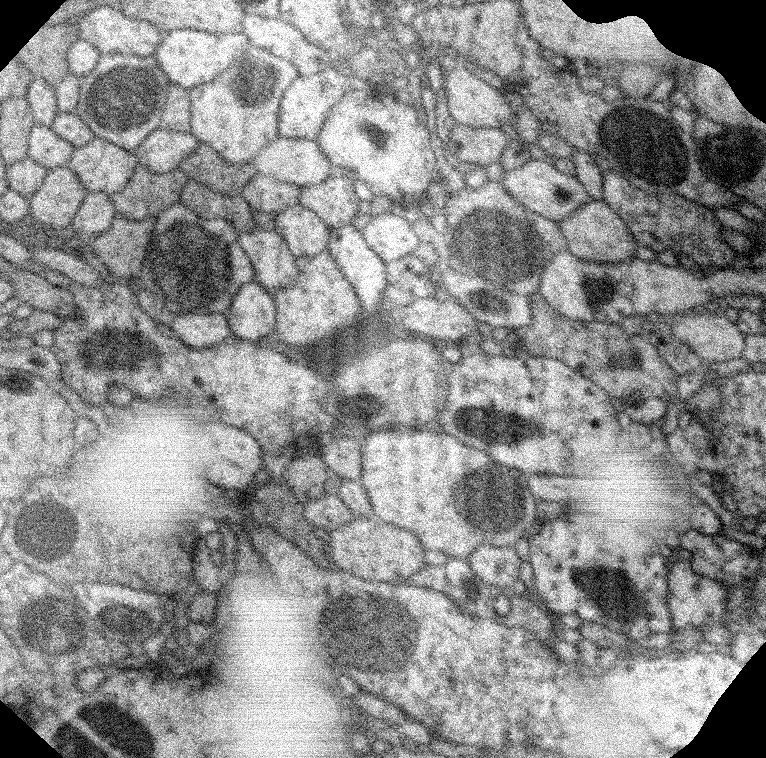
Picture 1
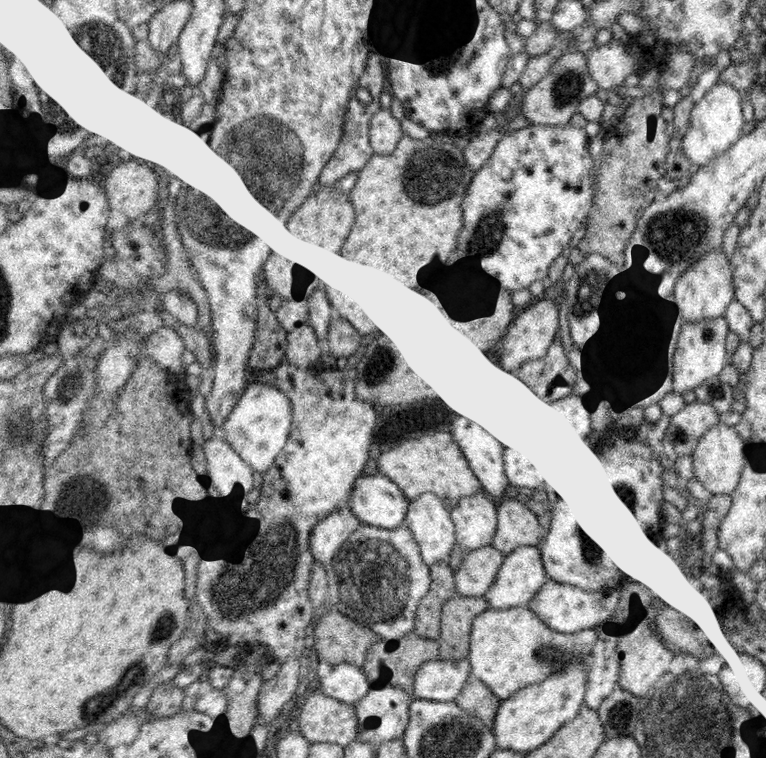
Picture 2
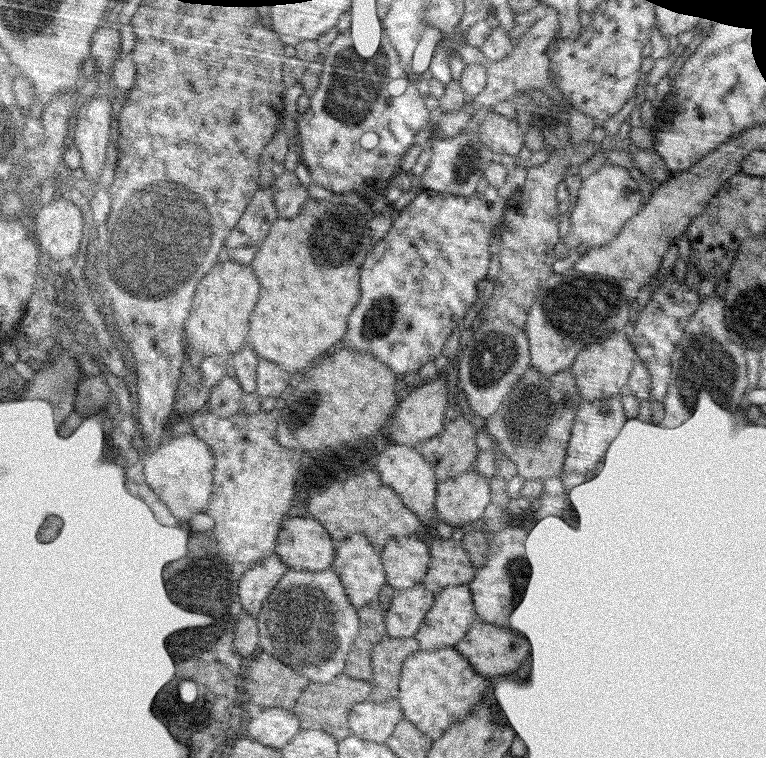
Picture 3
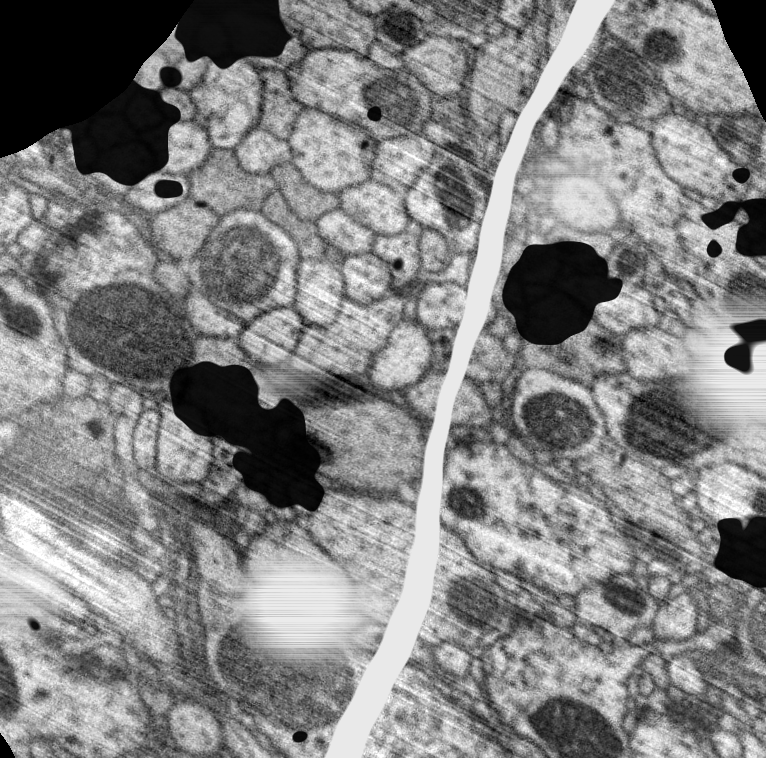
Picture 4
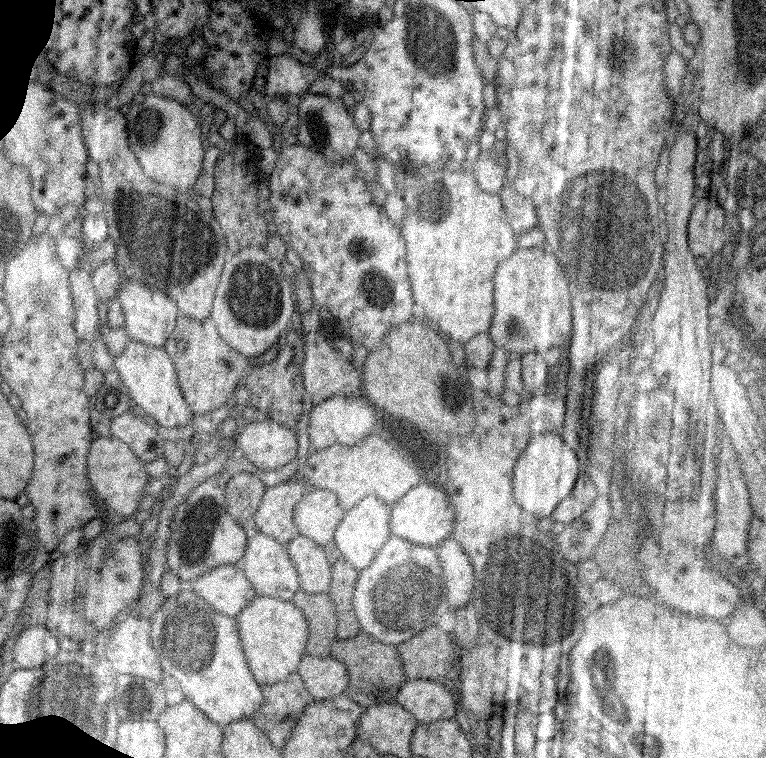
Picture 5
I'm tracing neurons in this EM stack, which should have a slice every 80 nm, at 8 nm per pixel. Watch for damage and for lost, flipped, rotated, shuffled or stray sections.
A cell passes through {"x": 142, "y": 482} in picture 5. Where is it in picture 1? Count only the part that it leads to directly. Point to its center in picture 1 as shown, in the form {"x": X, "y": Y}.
{"x": 470, "y": 101}

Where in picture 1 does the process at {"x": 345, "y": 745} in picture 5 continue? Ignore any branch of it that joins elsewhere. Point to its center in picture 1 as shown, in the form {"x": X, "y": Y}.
{"x": 121, "y": 98}

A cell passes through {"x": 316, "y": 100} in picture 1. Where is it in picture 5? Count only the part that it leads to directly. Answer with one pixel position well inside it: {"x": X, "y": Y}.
{"x": 226, "y": 588}

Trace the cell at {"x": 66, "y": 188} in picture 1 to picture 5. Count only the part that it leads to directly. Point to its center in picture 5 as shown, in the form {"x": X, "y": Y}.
{"x": 444, "y": 741}

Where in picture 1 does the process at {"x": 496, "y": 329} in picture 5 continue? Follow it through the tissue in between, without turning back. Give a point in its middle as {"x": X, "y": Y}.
{"x": 365, "y": 548}

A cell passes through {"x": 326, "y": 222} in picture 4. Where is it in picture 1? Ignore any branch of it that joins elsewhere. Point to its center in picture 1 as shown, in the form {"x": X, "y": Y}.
{"x": 270, "y": 196}

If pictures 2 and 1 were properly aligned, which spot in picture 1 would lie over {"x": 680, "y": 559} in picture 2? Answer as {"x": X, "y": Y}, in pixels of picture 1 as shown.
{"x": 381, "y": 58}

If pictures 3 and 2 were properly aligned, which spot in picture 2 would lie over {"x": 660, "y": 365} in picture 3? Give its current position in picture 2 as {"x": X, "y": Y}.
{"x": 756, "y": 297}

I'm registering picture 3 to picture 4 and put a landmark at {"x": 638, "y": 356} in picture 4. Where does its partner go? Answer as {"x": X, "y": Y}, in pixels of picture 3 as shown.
{"x": 584, "y": 384}

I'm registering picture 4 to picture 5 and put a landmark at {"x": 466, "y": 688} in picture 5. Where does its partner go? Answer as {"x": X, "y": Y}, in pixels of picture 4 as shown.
{"x": 124, "y": 223}

